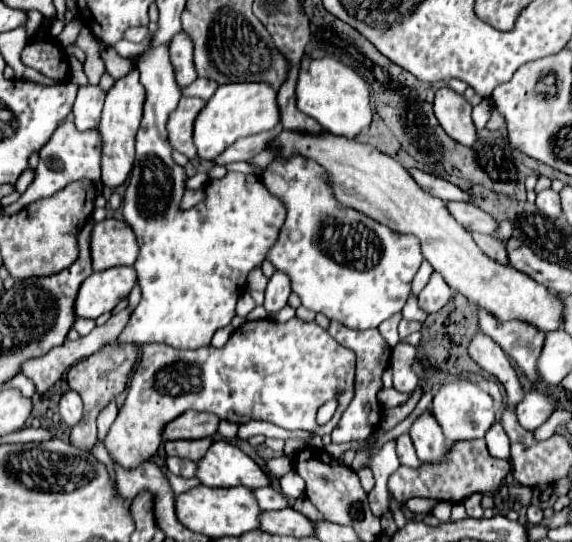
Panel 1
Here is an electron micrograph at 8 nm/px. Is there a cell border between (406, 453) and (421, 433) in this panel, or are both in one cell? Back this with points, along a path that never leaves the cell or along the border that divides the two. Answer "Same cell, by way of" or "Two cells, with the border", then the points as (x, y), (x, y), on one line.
Two cells, with the border (409, 432), (411, 436), (411, 441), (413, 442), (414, 448), (416, 449), (418, 458), (421, 460), (421, 463)

